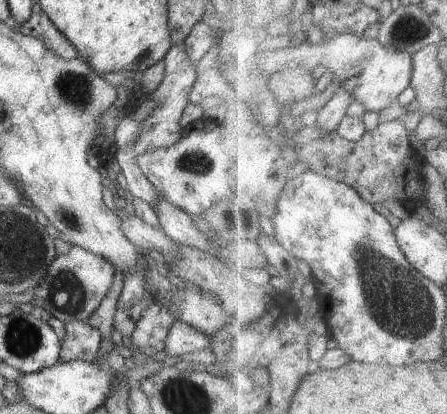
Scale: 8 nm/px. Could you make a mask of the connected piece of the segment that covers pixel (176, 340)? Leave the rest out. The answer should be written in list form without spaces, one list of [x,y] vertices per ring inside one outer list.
[[[175,321],[168,332],[166,347],[169,356],[184,356],[184,354],[203,351],[210,348],[211,337],[200,330],[181,321]]]

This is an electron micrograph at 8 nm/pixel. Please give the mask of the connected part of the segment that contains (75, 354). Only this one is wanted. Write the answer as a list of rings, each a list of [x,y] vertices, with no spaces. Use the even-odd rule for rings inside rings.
[[[71,321],[65,324],[66,336],[61,345],[59,359],[64,363],[74,360],[94,363],[102,346],[99,330],[88,321]]]

